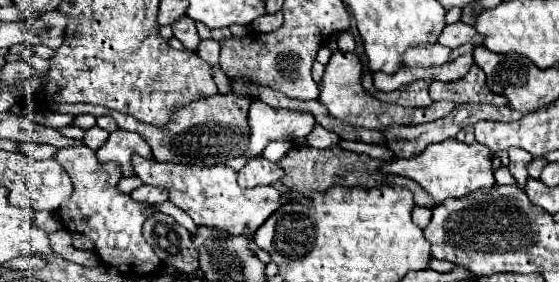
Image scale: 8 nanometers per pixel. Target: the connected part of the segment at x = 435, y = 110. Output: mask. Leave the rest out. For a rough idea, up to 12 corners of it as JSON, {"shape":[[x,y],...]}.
{"shape":[[335,51],[319,101],[333,119],[385,131],[445,117],[455,103],[427,109],[383,103],[365,93],[361,61]]}

